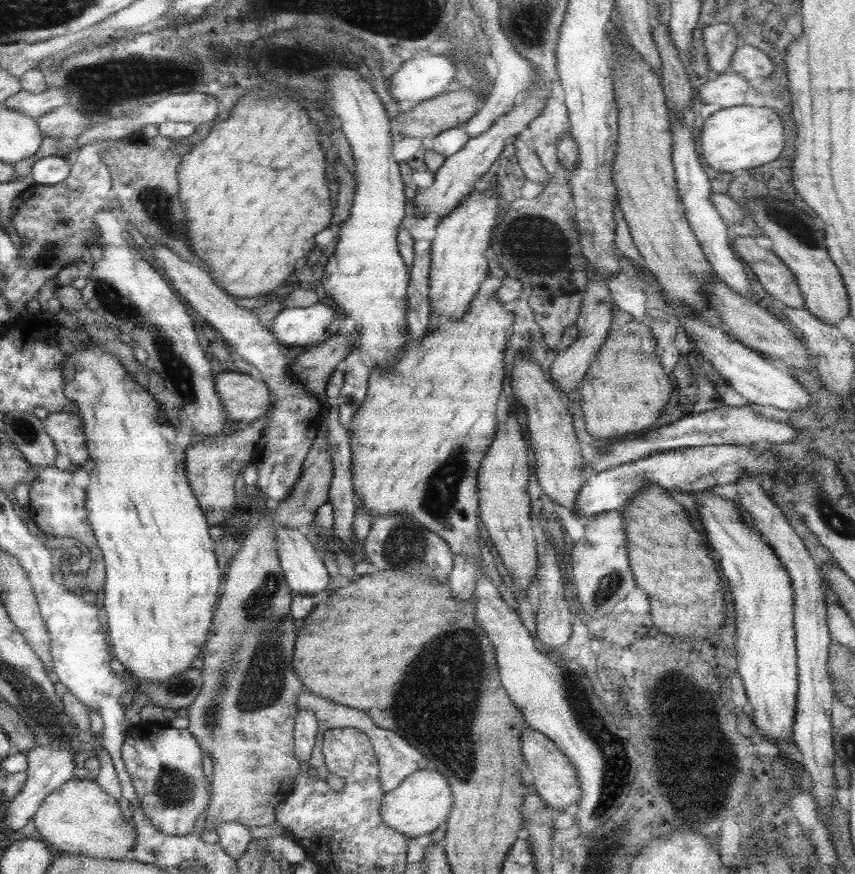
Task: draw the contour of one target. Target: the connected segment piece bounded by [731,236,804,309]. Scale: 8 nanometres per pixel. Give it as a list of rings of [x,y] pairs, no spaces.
[[[740,236],[732,241],[732,249],[756,274],[762,289],[772,298],[792,309],[803,309],[804,298],[796,278],[772,249],[756,244],[752,236]]]

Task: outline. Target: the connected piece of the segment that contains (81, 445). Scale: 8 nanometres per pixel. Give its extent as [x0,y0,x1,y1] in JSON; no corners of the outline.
[43,412,90,465]

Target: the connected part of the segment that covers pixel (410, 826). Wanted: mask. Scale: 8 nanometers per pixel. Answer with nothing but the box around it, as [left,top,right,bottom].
[382,770,452,839]

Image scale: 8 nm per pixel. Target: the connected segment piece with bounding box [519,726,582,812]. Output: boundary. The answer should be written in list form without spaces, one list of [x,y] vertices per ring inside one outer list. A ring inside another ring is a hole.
[[[525,726],[519,736],[521,740],[521,754],[526,766],[534,777],[534,788],[536,794],[545,802],[547,807],[558,812],[568,806],[577,804],[582,796],[580,782],[573,768],[572,762],[549,740],[545,734],[532,730]]]

